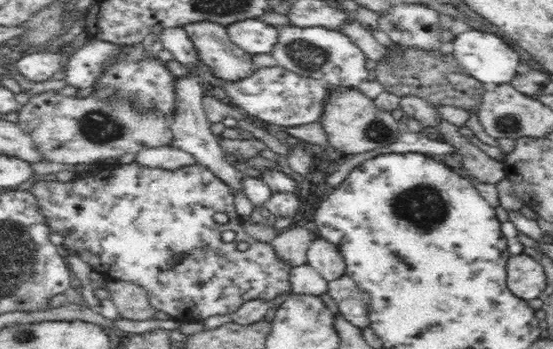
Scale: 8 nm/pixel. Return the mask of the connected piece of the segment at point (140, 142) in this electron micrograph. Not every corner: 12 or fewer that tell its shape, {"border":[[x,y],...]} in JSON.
{"border":[[46,91],[18,125],[54,163],[166,149],[172,125],[134,95]]}

